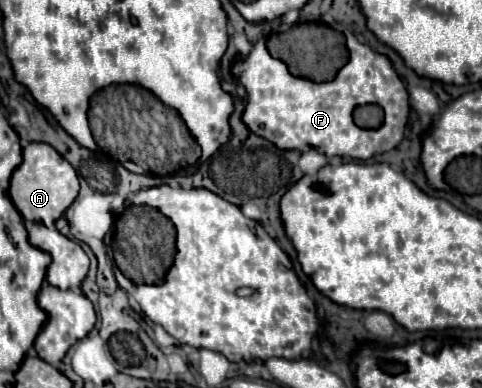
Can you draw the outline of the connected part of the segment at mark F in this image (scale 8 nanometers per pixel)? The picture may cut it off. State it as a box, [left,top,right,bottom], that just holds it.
[231,30,409,160]

